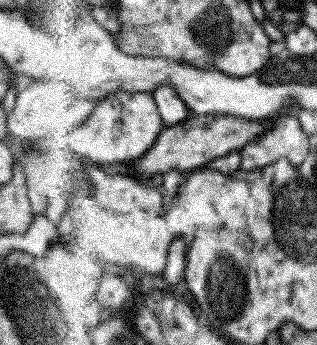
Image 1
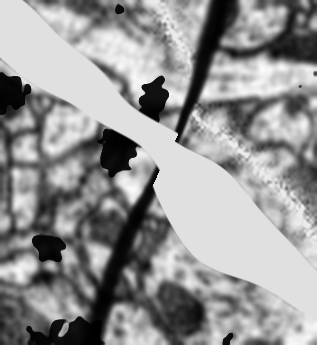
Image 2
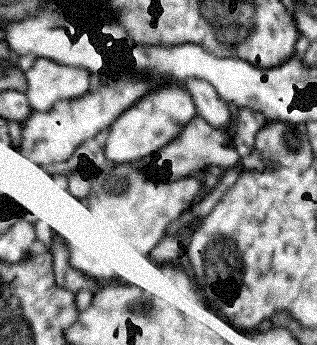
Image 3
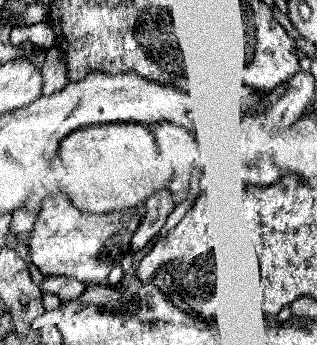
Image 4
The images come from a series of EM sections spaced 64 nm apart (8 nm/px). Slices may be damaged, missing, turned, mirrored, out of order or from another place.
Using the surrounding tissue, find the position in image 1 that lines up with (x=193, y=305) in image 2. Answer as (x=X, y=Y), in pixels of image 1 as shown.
(x=242, y=281)

